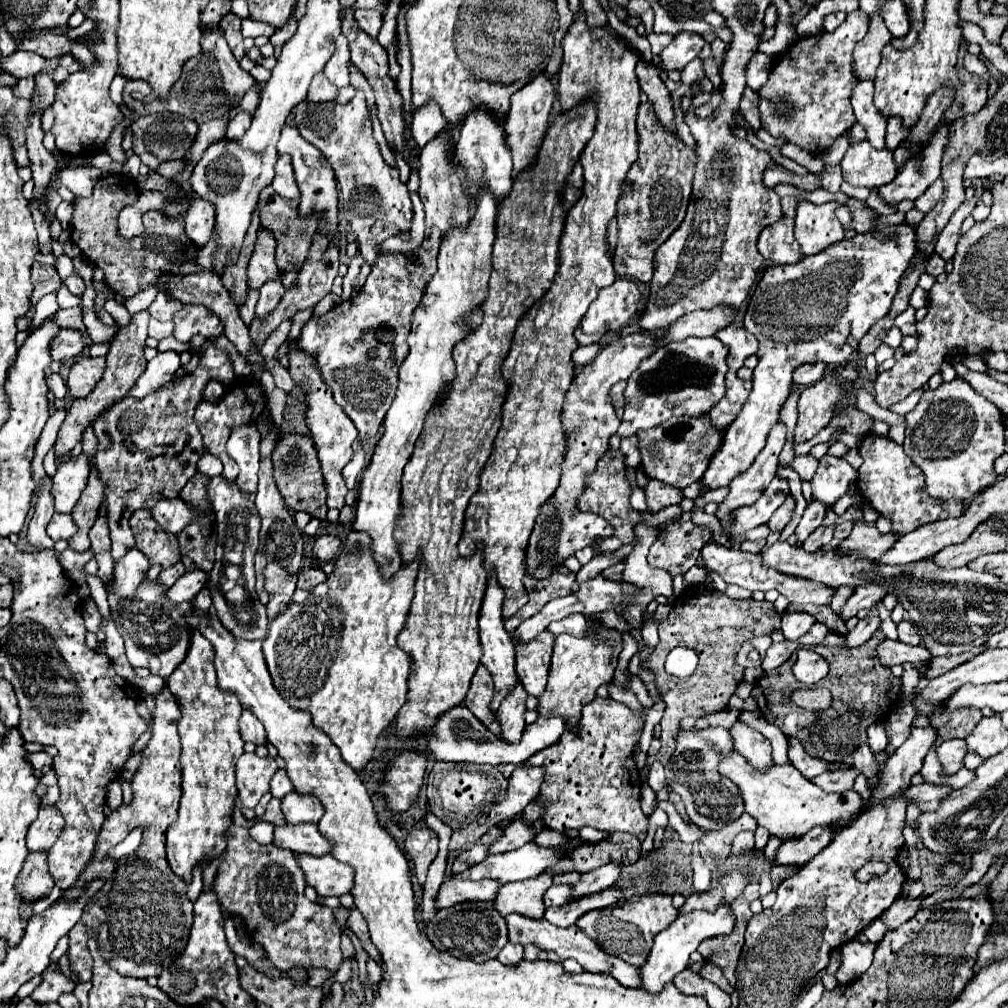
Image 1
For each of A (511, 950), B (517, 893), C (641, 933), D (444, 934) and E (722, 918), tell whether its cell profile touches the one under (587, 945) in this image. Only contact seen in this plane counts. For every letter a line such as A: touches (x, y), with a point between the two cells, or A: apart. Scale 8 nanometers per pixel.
A: touches (516, 943)
B: touches (524, 916)
C: touches (603, 949)
D: touches (508, 929)
E: touches (640, 977)

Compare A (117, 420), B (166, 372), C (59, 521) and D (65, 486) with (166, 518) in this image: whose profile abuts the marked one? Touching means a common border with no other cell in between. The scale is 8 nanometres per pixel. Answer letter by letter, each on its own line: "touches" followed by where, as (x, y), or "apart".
A: touches (163, 498)
B: apart
C: apart
D: apart

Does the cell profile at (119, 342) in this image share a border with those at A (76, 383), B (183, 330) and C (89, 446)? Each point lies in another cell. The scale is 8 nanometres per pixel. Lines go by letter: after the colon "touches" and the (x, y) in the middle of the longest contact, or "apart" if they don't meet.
A: touches (96, 384)
B: apart
C: touches (84, 432)

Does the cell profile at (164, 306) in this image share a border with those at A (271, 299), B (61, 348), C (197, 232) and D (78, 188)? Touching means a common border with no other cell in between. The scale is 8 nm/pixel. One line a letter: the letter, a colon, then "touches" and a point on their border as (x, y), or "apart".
A: apart
B: apart
C: apart
D: apart

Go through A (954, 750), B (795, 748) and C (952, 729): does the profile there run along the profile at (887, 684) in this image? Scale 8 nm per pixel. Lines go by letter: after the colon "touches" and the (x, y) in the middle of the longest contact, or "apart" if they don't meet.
A: apart
B: touches (807, 752)
C: apart

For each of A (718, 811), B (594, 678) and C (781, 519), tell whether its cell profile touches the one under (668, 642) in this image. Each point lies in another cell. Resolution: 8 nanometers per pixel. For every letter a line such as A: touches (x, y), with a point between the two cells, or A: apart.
A: touches (674, 745)
B: apart
C: apart

